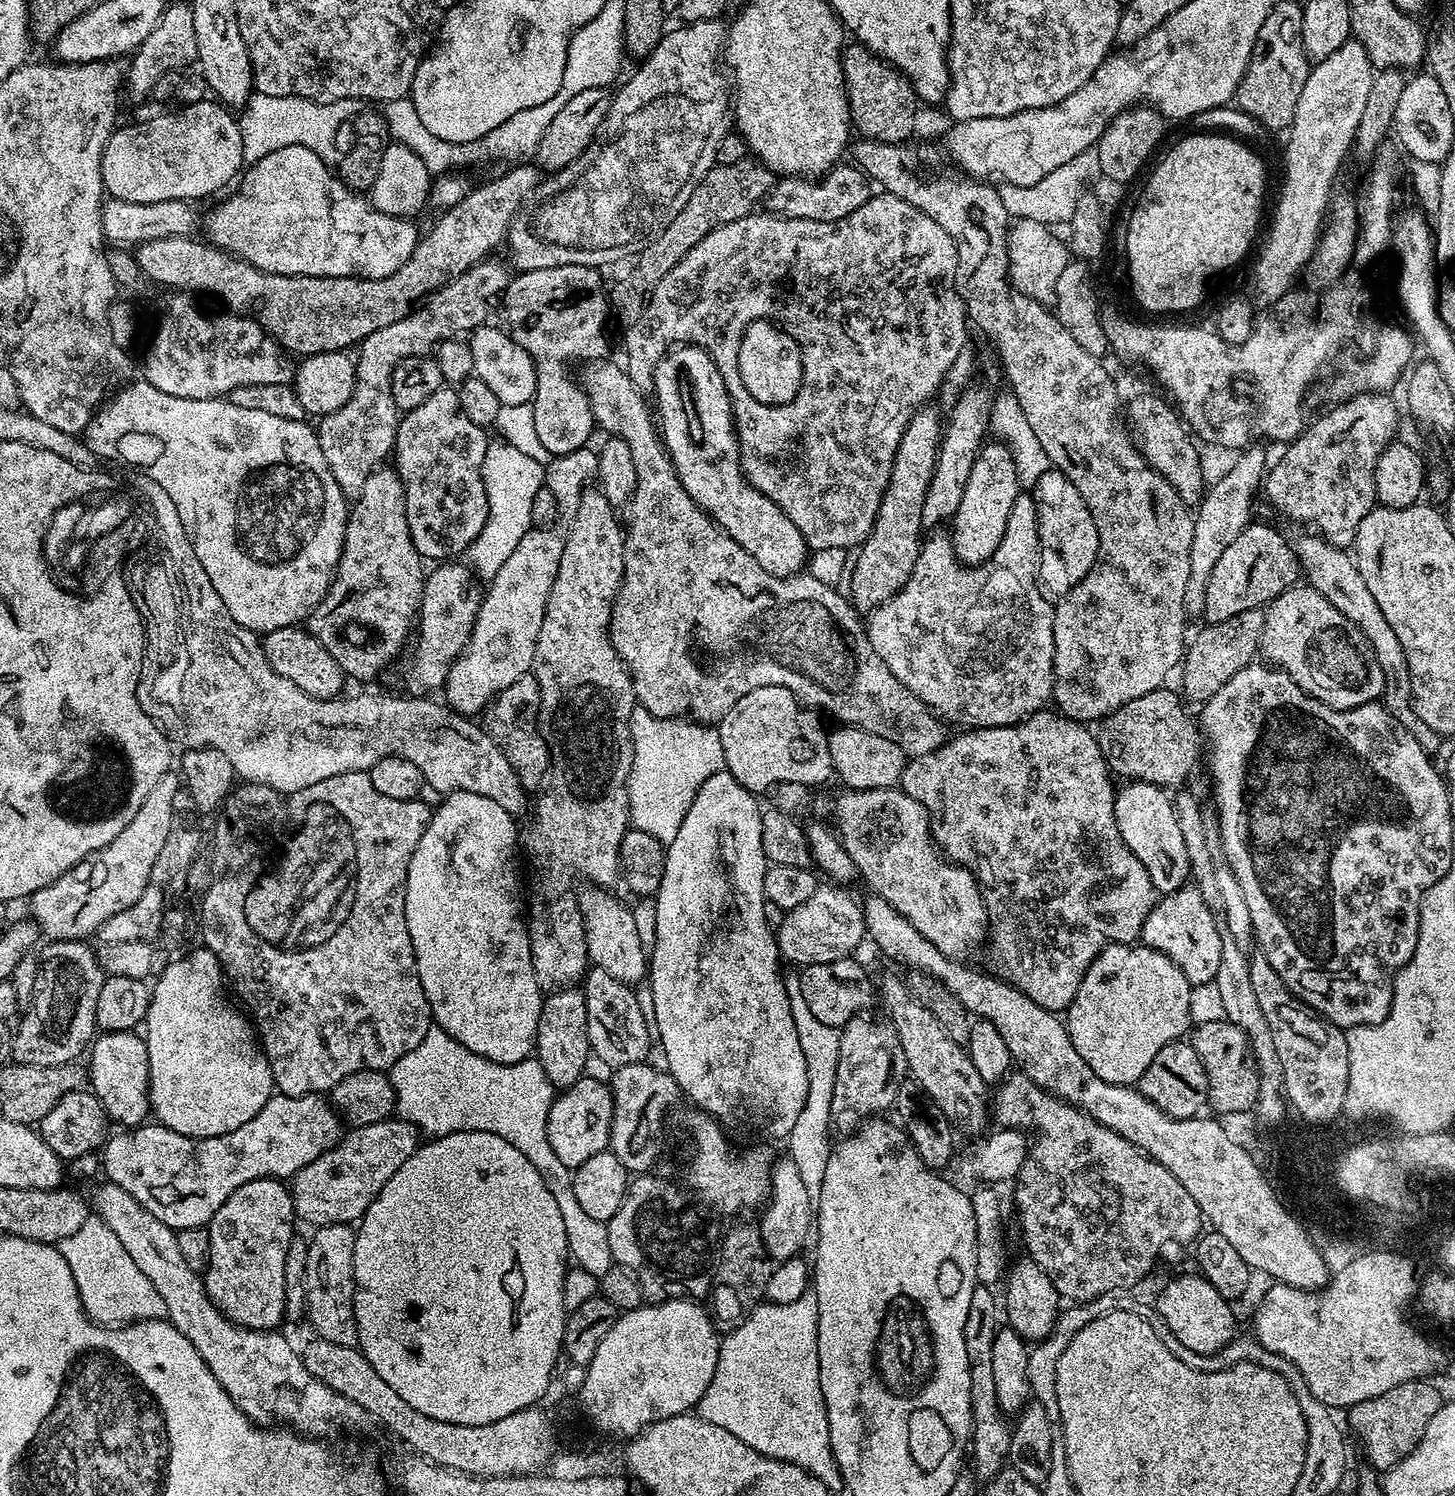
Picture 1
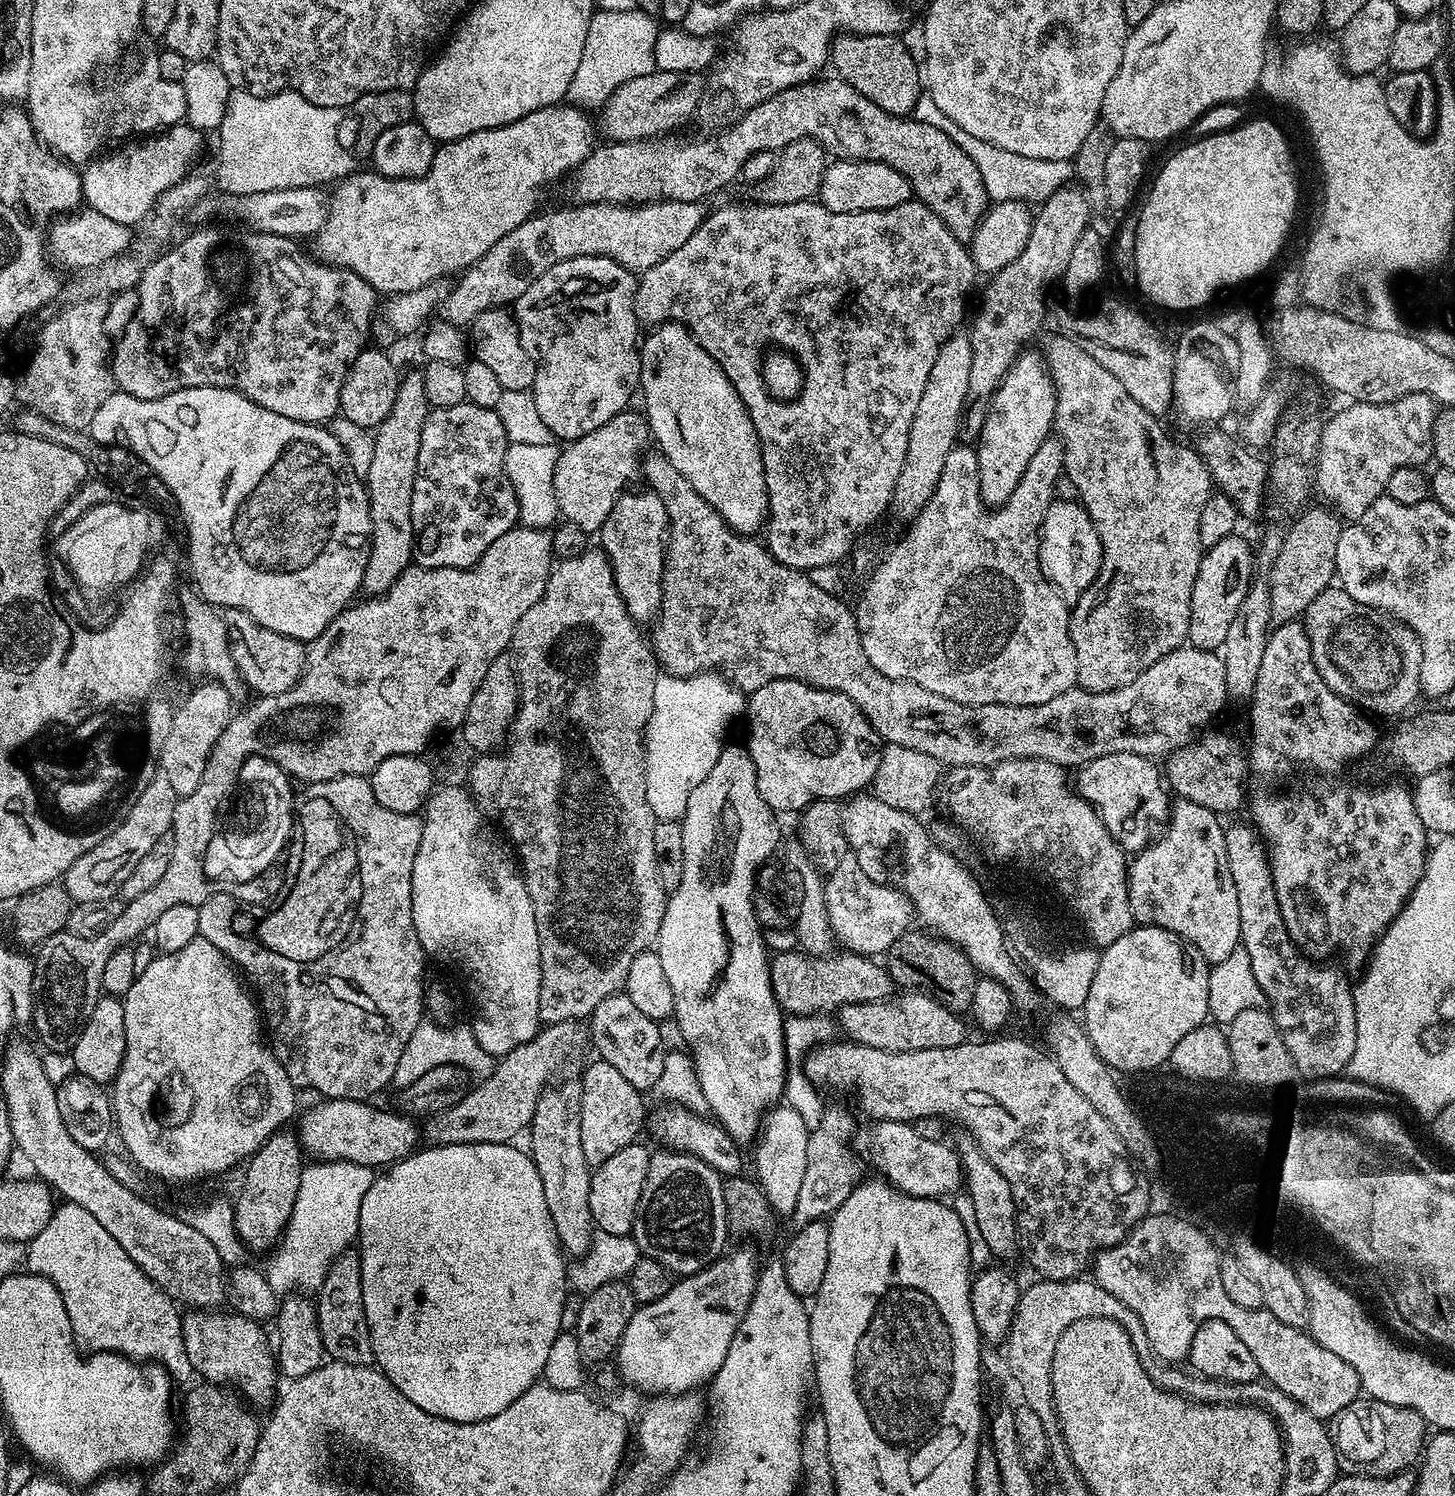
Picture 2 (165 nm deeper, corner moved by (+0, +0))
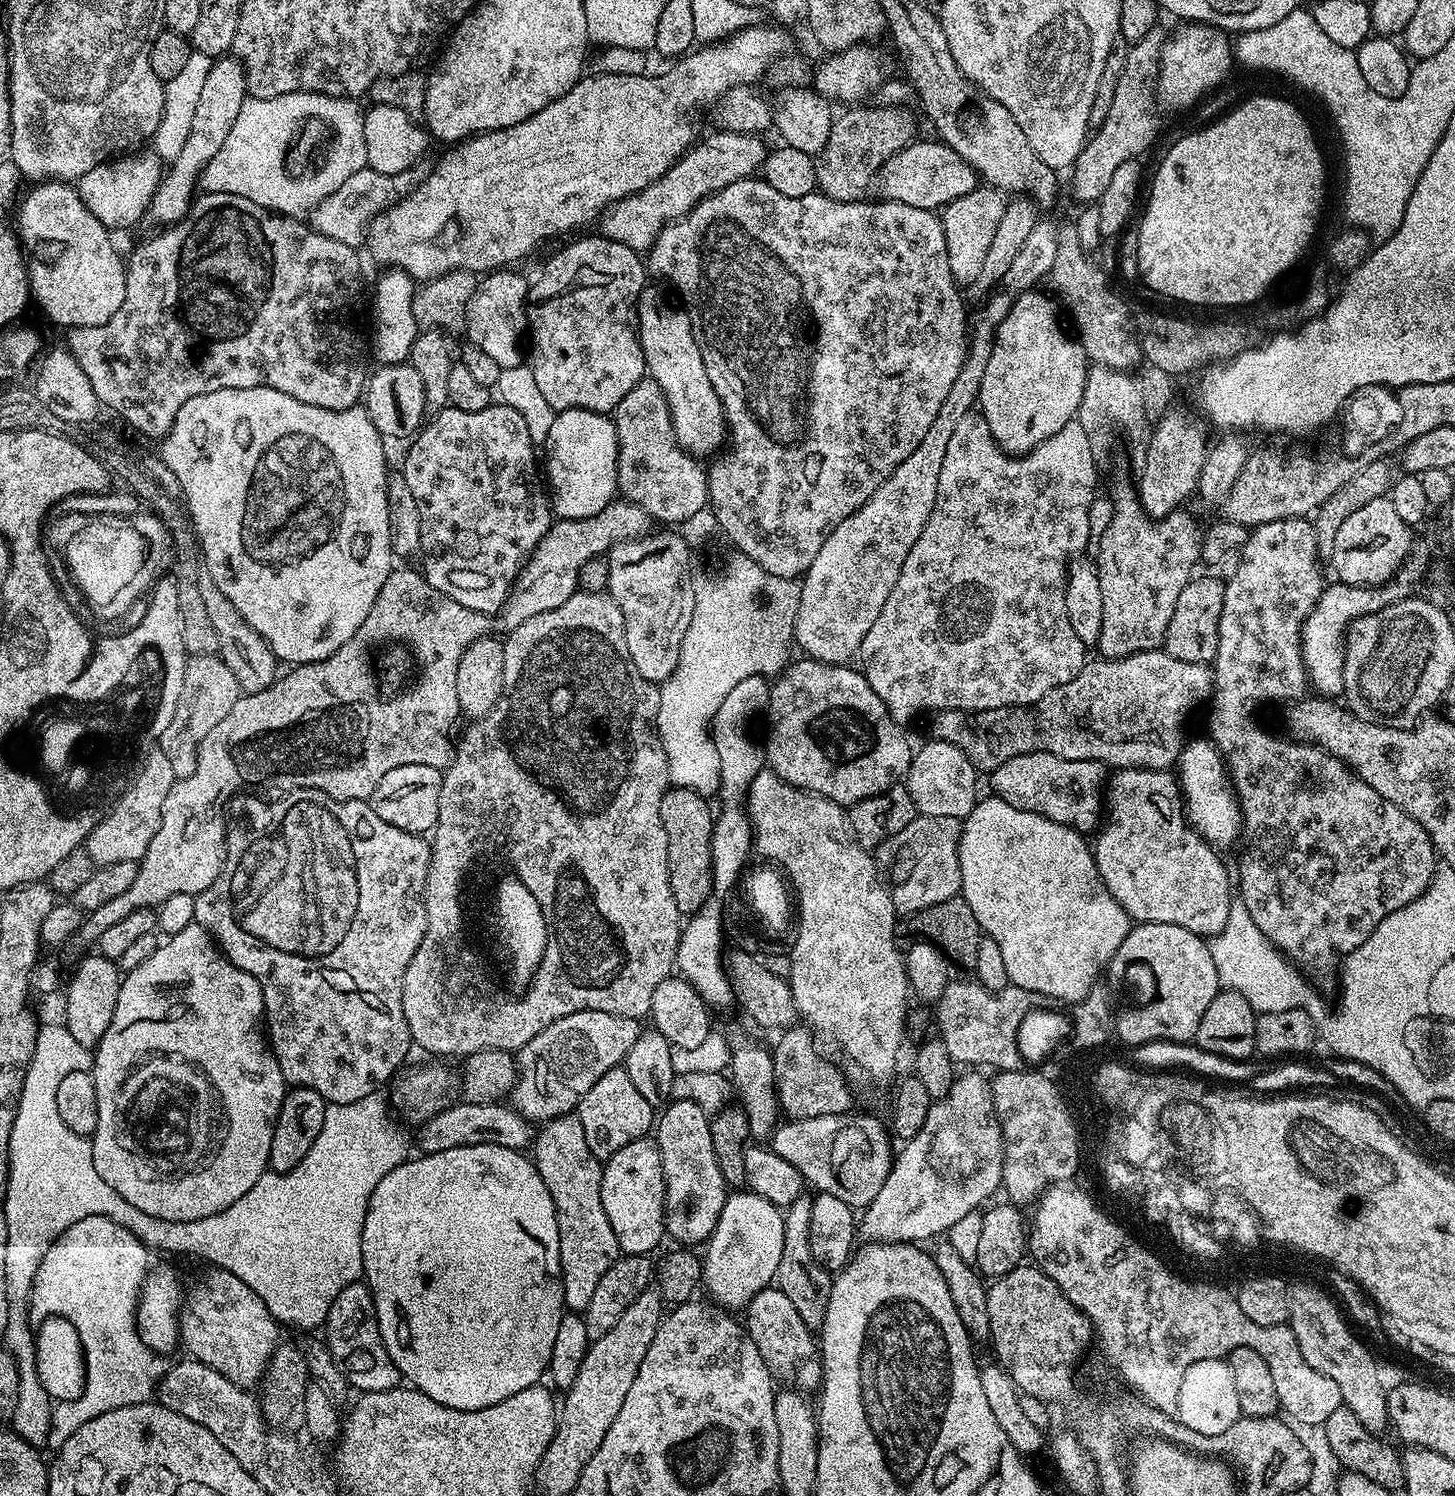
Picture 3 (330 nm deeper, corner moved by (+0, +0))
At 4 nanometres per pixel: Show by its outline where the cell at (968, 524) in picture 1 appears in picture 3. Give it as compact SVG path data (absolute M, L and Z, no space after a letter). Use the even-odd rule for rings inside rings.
M1040 290L1020 293L1010 314L1006 314L1006 322L998 326L994 350L990 354L990 362L986 362L986 375L982 377L978 411L986 418L986 426L990 426L990 434L1000 443L1000 449L1009 454L1034 450L1046 442L1046 438L1058 434L1058 430L1077 415L1087 384L1088 355L1079 342L1069 333L1069 337L1064 333L1057 301L1048 296L1043 296Z

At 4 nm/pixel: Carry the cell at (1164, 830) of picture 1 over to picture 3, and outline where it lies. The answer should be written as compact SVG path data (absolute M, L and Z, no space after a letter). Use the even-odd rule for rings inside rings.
M1045 752L1018 754L1002 762L1002 766L991 769L990 776L994 795L999 800L1010 802L1010 806L1018 806L1018 810L1042 814L1081 834L1095 833L1101 823L1106 768L1098 760L1059 760L1054 754Z

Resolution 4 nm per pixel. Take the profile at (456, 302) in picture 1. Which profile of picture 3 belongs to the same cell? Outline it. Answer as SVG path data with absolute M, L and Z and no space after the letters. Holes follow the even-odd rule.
M712 130L702 140L693 143L684 157L674 166L670 166L670 170L666 170L660 180L650 182L650 186L605 208L598 217L599 235L643 253L652 247L666 225L683 218L699 200L706 199L710 194L734 182L755 177L764 164L766 147L764 148L760 141L763 139L759 135Z

